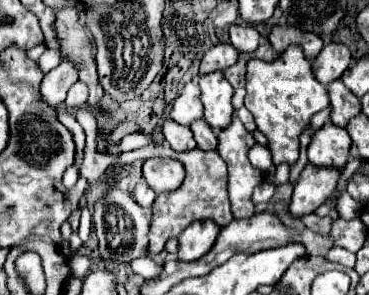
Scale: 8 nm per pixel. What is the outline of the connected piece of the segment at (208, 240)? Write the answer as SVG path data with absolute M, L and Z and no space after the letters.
M201 220L189 224L179 236L179 260L193 262L205 256L211 250L219 230L221 228L213 220Z

